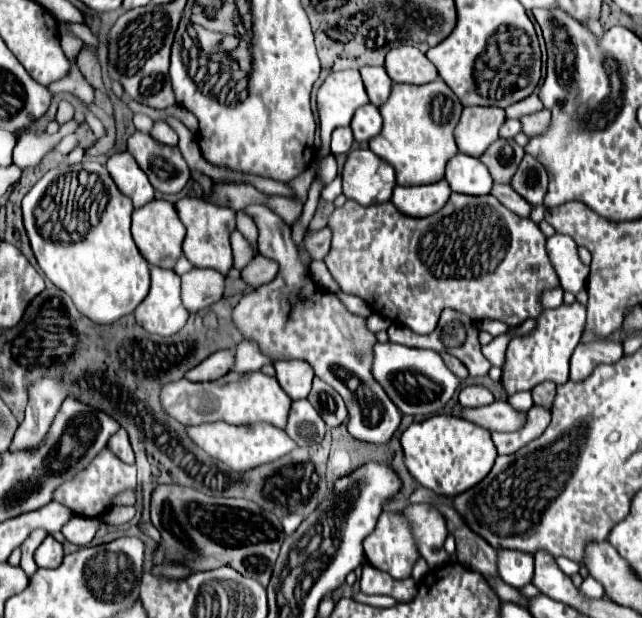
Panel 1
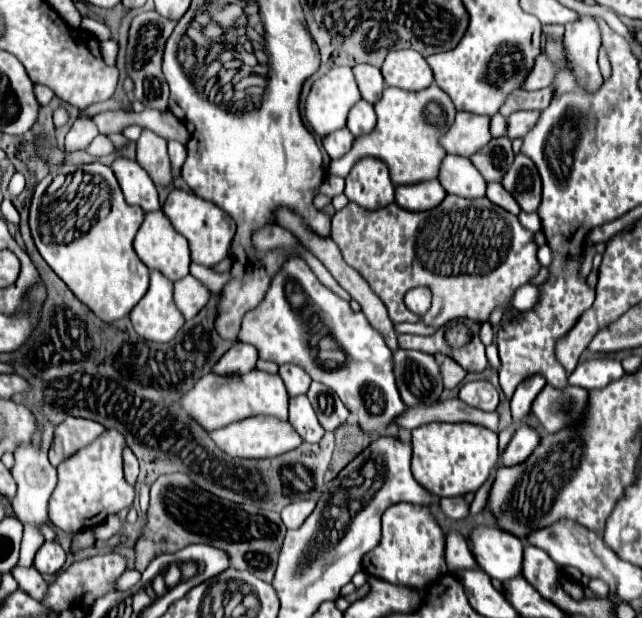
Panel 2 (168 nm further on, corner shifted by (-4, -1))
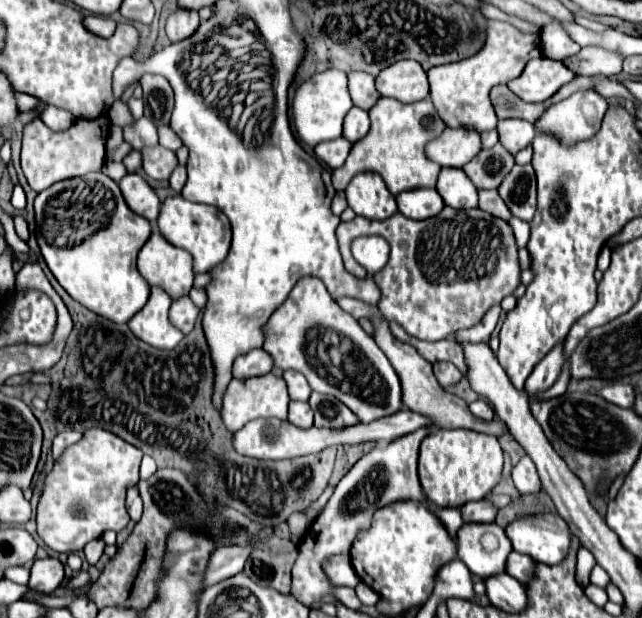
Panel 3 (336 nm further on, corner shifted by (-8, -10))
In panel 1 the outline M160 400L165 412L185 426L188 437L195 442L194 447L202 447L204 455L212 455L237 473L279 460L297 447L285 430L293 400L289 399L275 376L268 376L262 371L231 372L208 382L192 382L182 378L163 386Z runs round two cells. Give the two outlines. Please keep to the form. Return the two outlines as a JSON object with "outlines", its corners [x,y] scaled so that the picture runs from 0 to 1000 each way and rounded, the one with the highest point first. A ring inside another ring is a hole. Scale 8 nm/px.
{"outlines":[[[[403,599],[386,604],[360,602],[324,618],[299,618],[283,612],[254,625],[249,647],[257,667],[287,689],[332,683],[360,688],[410,684],[435,694],[444,694],[456,652],[428,608],[417,608]]],[[[350,683],[316,684],[305,689],[288,689],[293,707],[304,715],[302,723],[315,723],[318,736],[333,739],[355,752],[369,765],[380,765],[393,757],[413,752],[436,739],[449,736],[463,723],[461,715],[435,694],[421,686],[360,688]]]]}

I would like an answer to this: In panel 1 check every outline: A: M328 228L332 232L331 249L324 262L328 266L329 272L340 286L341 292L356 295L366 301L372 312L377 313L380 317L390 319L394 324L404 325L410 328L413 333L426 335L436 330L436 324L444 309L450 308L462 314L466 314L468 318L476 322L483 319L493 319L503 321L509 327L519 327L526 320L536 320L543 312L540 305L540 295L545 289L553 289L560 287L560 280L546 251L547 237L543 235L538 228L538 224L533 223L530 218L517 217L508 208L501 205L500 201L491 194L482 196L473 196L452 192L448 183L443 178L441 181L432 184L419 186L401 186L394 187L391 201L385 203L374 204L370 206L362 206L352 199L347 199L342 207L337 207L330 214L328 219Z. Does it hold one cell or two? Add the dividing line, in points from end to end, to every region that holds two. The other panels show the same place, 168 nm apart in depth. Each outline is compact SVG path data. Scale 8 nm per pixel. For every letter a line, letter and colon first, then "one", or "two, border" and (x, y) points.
A: two, border (453, 192), (440, 208), (425, 216), (410, 216), (390, 202)

